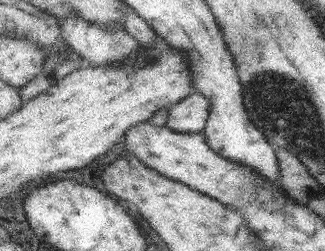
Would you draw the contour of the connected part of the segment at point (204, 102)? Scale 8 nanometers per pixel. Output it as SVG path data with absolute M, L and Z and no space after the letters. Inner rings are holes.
M195 92L168 110L167 128L180 133L203 133L211 113L211 100Z

